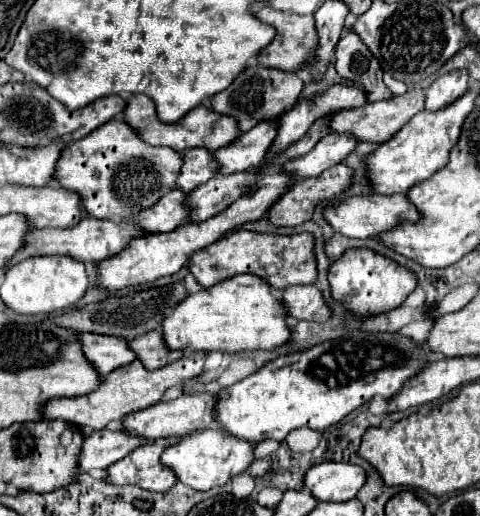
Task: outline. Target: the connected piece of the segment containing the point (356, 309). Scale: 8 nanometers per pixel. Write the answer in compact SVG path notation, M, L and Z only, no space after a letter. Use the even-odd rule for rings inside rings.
M349 249L331 263L329 267L329 285L331 285L331 297L357 319L373 317L375 313L385 313L391 309L397 309L407 295L417 287L415 275L407 271L405 267L397 265L395 261L373 253L371 249Z

